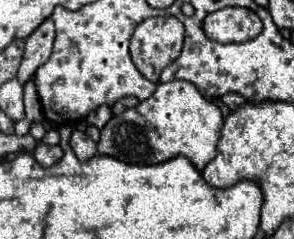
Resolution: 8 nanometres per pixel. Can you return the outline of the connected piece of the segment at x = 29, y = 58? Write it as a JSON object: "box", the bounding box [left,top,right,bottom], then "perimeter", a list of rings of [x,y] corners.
{"box":[17,18,55,84],"perimeter":[[[47,18],[27,40],[25,40],[25,54],[17,72],[17,80],[25,84],[29,78],[33,78],[35,70],[45,64],[51,56],[53,50],[53,40],[55,40],[55,28],[53,20]]]}

